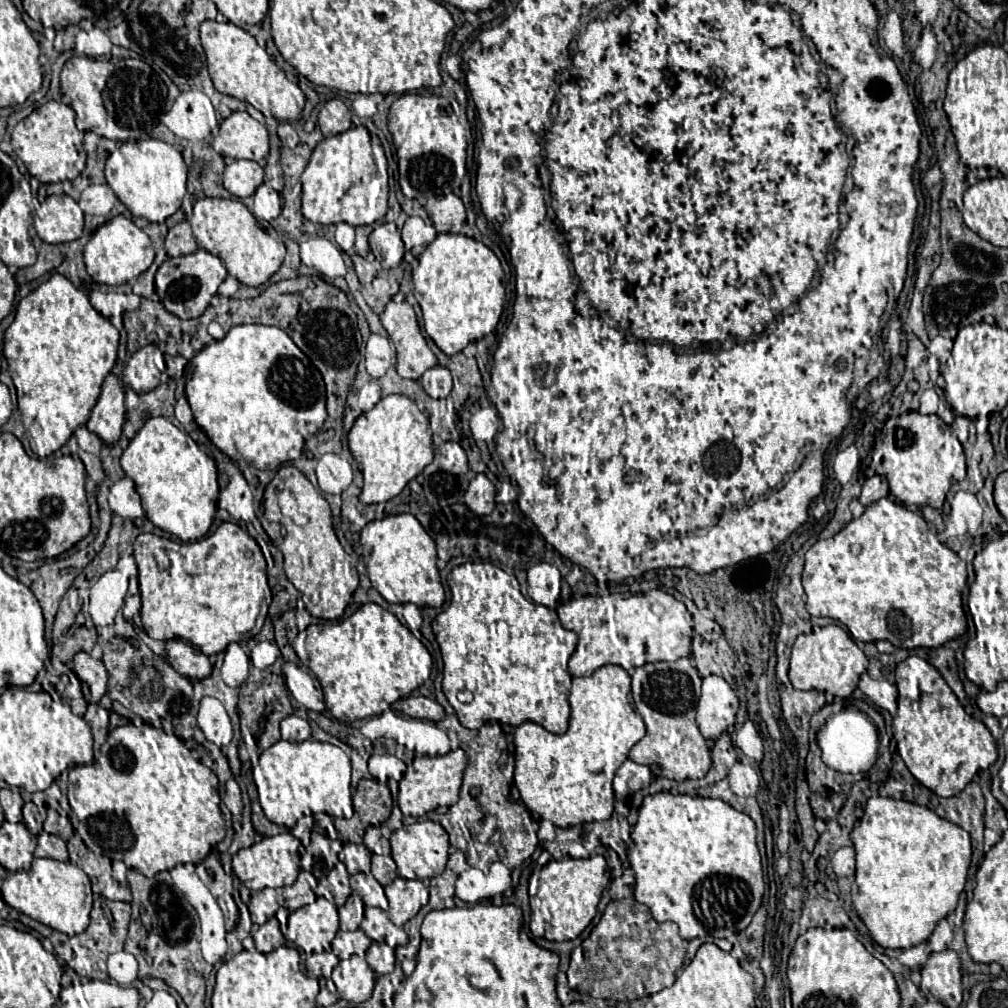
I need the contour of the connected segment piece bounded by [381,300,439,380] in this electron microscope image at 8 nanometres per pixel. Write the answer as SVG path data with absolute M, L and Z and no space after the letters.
M389 302L381 314L381 322L397 348L397 372L401 378L419 380L425 370L435 368L437 356L427 346L409 302Z

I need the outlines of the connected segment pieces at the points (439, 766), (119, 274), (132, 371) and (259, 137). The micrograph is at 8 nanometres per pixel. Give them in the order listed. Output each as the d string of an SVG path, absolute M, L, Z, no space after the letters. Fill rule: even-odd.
M461 748L451 750L449 754L443 754L443 756L415 758L411 768L403 774L403 778L399 782L397 804L399 804L401 812L405 816L421 818L439 806L453 806L459 800L459 788L461 788L465 766L467 766L467 756ZM401 784L417 784L417 786L401 786Z
M119 214L97 228L97 232L87 242L83 256L85 256L87 272L95 282L107 284L107 286L117 286L117 284L125 284L125 282L137 278L141 272L145 272L155 258L155 250L151 246L149 236L141 228L137 228L131 220L127 220L125 216Z
M149 344L137 350L123 372L123 386L135 390L137 394L145 394L159 386L161 371L157 368L156 356L163 356L157 345Z
M233 112L223 120L219 134L213 140L213 148L221 156L245 158L263 164L269 154L267 128L247 112Z

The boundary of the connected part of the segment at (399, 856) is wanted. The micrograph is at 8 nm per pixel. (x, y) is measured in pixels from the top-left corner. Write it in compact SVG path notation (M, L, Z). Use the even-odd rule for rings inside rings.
M415 822L409 826L403 826L391 834L391 856L397 864L397 872L403 878L435 878L445 870L447 856L449 856L449 836L437 822Z

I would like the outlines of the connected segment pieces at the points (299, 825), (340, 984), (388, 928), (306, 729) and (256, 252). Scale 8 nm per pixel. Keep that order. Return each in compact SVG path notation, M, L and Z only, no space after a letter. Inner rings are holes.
M303 816L297 821L295 826L291 828L291 834L293 834L293 836L297 836L304 846L308 846L310 844L313 826L313 816Z
M353 956L347 960L341 960L333 968L333 982L337 986L337 992L347 1002L365 1002L371 998L373 984L375 984L375 972L369 970L369 964L361 956Z
M365 907L363 922L361 922L361 930L375 942L385 942L391 948L395 946L403 946L407 944L407 934L402 927L395 926L387 912L381 908Z
M291 714L281 720L281 738L289 742L303 742L311 738L311 726L307 720Z
M223 198L197 200L193 206L191 228L197 246L219 256L227 272L245 286L265 284L279 270L285 258L283 242L267 234L241 200L223 200Z

